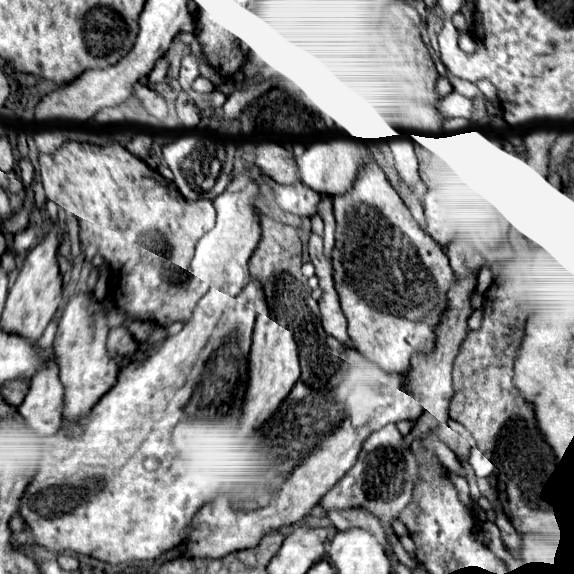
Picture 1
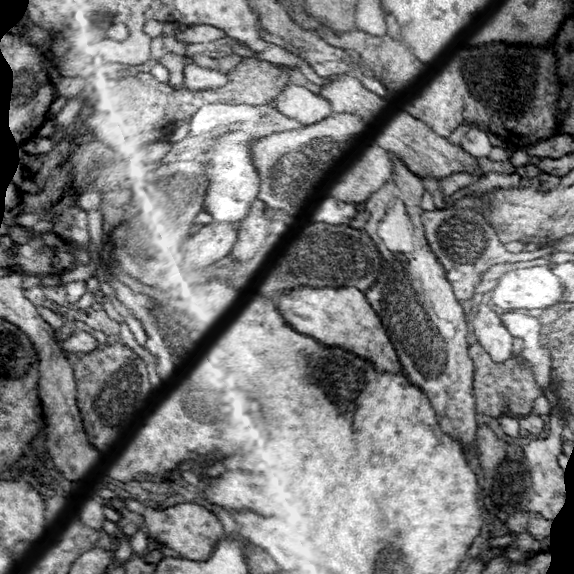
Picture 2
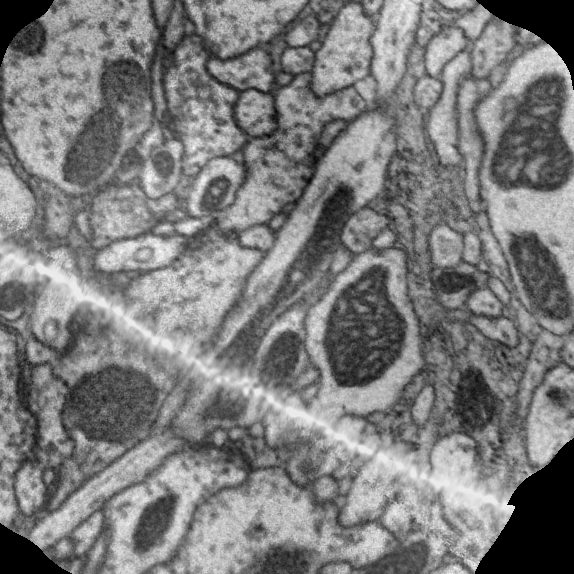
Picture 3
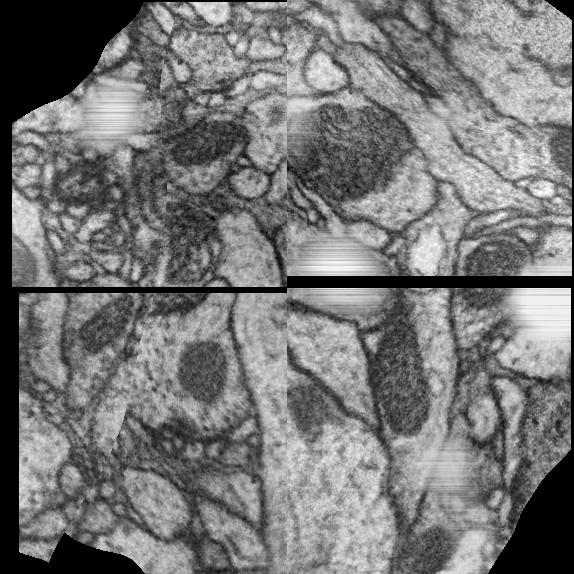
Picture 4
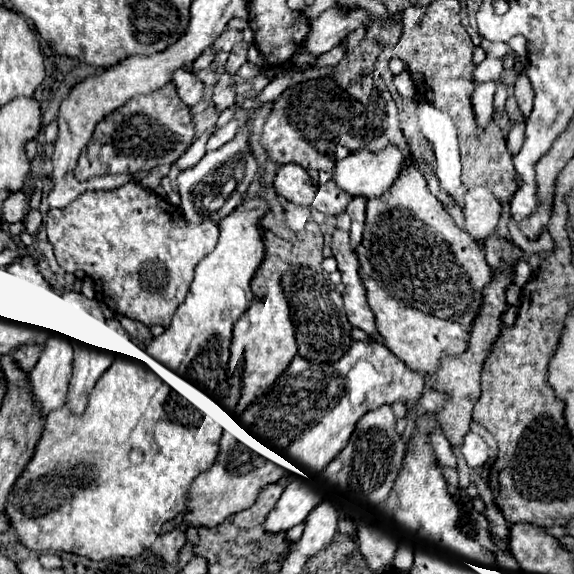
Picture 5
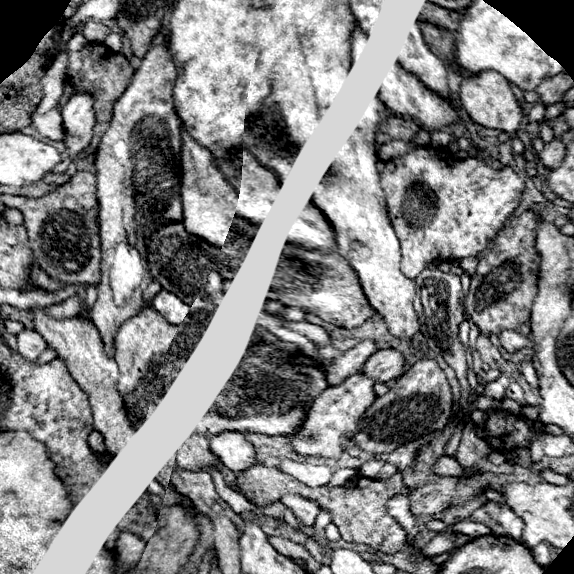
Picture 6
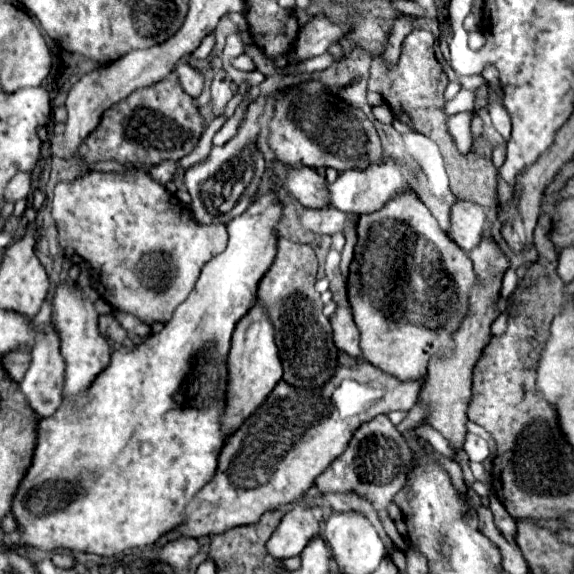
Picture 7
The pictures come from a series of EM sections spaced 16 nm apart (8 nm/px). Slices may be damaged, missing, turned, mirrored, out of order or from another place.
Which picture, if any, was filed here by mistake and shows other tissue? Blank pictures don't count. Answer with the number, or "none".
3

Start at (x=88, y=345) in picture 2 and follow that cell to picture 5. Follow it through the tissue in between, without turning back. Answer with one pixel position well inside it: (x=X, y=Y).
(x=191, y=90)

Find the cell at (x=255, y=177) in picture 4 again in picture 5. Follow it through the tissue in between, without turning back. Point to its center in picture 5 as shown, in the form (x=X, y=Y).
(x=293, y=184)

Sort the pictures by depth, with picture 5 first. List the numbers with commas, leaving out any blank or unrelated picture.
5, 1, 7, 2, 6, 4

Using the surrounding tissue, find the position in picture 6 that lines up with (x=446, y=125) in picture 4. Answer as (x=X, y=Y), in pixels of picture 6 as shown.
(x=95, y=424)

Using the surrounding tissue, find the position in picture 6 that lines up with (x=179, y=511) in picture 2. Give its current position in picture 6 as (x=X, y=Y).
(x=488, y=120)

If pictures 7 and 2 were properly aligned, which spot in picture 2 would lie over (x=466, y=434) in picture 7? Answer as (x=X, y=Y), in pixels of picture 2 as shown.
(x=462, y=147)

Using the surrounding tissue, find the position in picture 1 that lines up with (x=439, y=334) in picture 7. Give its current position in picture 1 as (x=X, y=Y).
(x=419, y=326)

